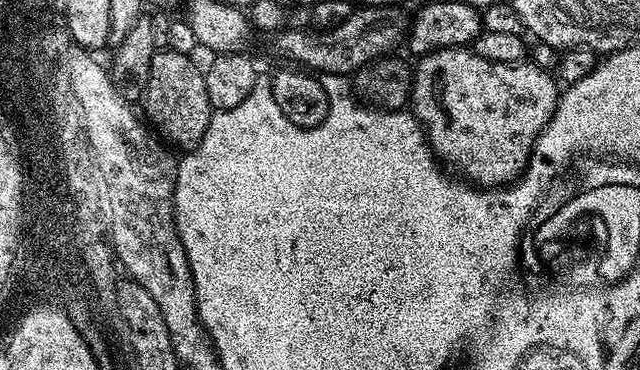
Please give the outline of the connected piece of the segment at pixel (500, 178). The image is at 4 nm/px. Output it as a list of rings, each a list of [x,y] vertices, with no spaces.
[[[451,46],[419,57],[412,74],[410,106],[420,120],[438,116],[438,128],[428,128],[426,133],[431,151],[444,164],[450,164],[477,187],[502,188],[525,173],[534,145],[558,108],[560,88],[553,79],[549,71],[533,62],[510,65],[486,59],[467,47]]]

